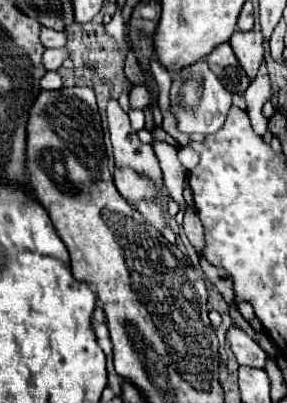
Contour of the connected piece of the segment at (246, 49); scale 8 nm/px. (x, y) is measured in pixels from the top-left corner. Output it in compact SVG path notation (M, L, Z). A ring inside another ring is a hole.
M237 31L237 33L233 33L229 43L231 43L241 67L245 69L247 77L253 81L255 75L257 75L257 69L261 65L263 53L265 53L261 33L255 33L255 31L241 33L241 31Z

